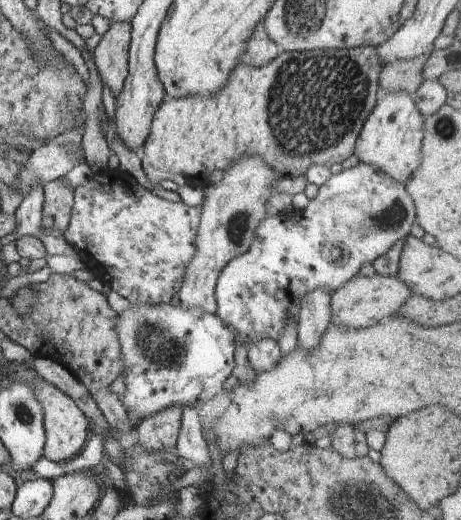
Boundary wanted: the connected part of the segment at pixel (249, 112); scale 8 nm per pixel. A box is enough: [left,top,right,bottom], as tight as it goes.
[142,46,382,184]

